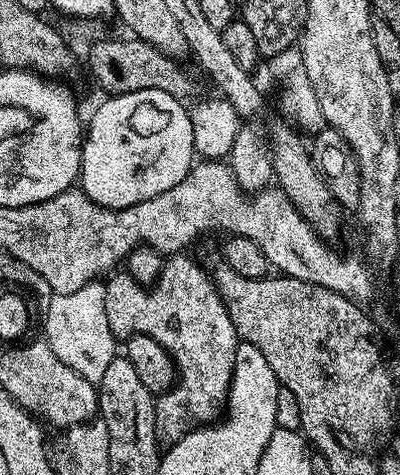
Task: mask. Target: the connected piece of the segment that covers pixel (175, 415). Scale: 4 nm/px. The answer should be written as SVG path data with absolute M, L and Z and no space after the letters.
M185 253L168 256L162 262L159 277L151 284L151 289L144 283L137 283L128 273L110 274L105 283L105 318L107 325L111 325L111 334L121 341L130 335L151 337L173 358L176 378L185 382L185 387L174 385L155 399L155 438L165 449L198 427L212 425L222 418L229 402L229 386L233 380L239 342L235 325L213 284L212 274L187 256Z

